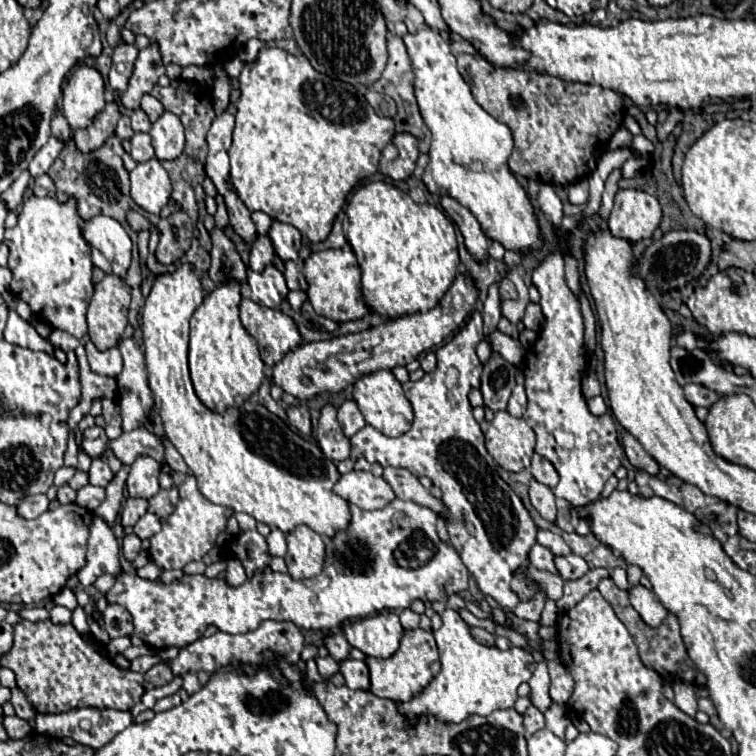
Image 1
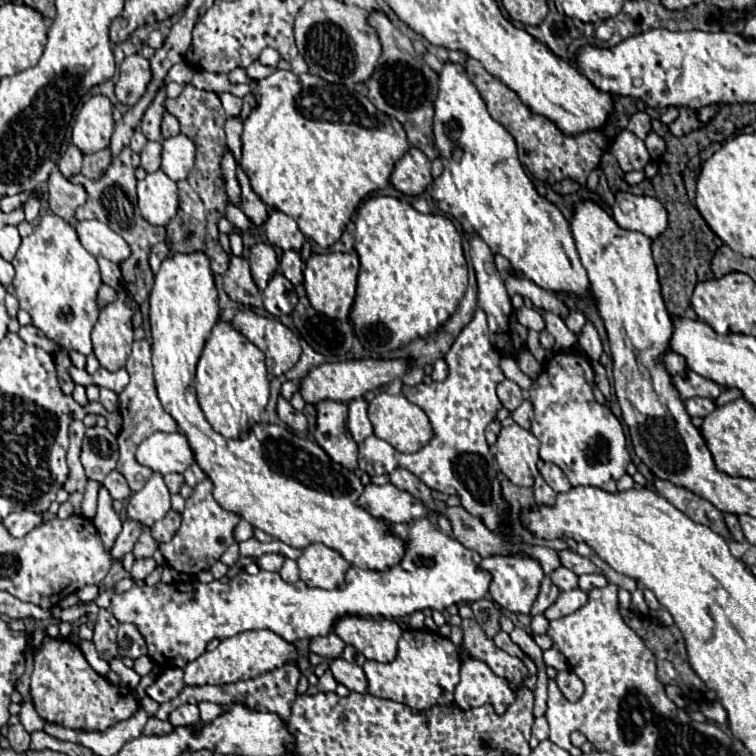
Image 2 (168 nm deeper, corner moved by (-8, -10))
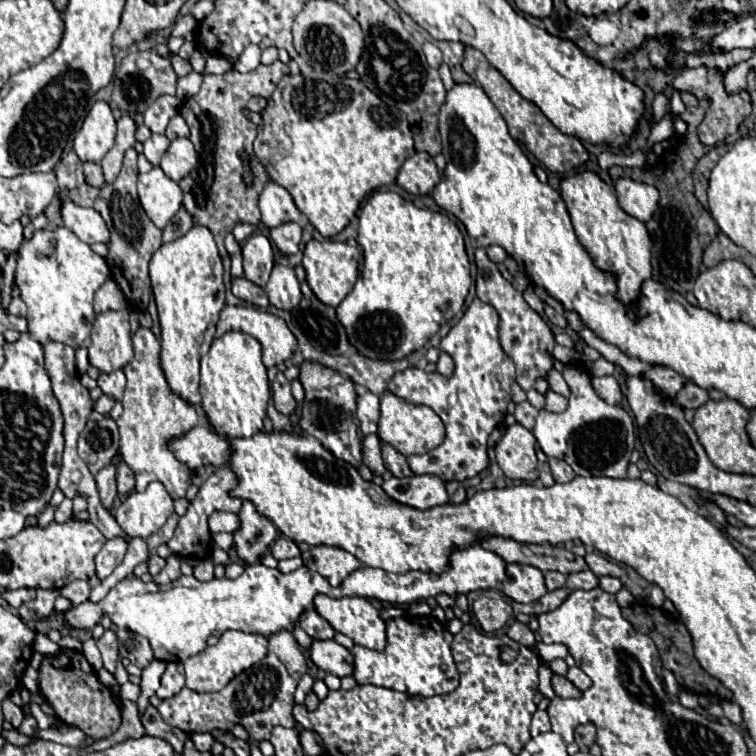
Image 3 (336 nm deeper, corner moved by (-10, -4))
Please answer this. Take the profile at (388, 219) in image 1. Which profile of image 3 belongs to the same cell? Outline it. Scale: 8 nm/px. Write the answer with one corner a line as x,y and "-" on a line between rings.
374,192
362,206
358,246
364,256
360,276
352,292
338,304
336,316
346,330
348,342
358,354
372,360
402,360
420,350
464,306
472,278
464,238
458,226
442,212
416,208
396,192

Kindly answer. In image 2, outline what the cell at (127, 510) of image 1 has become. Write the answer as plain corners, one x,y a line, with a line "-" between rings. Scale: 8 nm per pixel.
126,520
126,522
124,522
124,528
122,528
120,536
116,538
114,548
110,550
112,560
122,560
122,556
134,548
134,544
136,544
142,528
144,528
144,526
140,526
140,522
132,522
132,520

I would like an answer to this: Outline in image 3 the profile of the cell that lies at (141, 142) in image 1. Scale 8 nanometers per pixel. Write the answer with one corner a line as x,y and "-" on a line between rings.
152,134
150,140
146,140
144,144
144,156
148,158
148,162
152,162
154,166
158,166
162,154
166,152
170,140
166,136
160,136
160,134

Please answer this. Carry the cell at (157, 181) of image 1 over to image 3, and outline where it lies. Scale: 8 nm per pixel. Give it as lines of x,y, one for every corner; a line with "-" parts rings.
160,166
138,176
138,198
144,212
158,228
164,228
182,206
180,186
170,180

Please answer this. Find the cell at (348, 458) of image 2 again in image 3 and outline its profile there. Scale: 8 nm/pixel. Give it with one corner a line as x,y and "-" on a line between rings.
304,360
300,364
300,376
298,380
304,386
304,402
302,402
302,414
300,414
300,428
314,436
326,450
330,450
338,460
344,460
348,464
360,466
360,450
362,450
362,440
358,436
358,426
356,426
356,390
354,382
340,372
318,364
318,362
308,362

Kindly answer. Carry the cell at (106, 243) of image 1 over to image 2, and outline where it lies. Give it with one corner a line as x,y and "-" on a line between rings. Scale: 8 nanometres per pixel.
84,220
76,224
76,232
80,236
82,246
92,254
92,256
104,256
114,264
120,264
130,258
132,250
128,242
120,234
116,234
108,224
100,220

